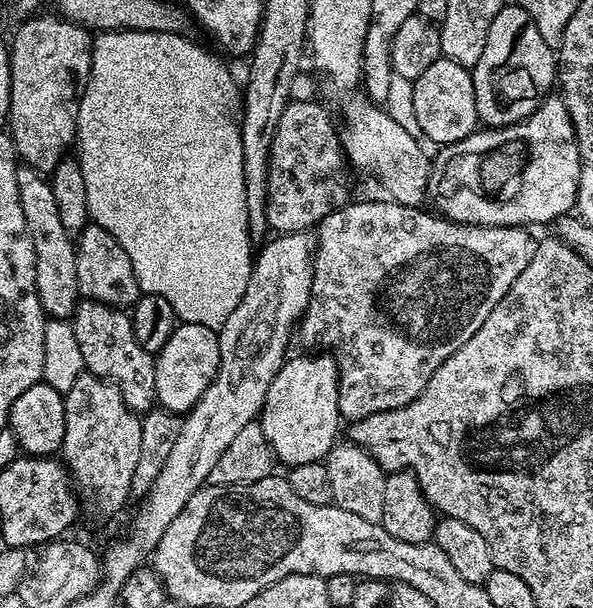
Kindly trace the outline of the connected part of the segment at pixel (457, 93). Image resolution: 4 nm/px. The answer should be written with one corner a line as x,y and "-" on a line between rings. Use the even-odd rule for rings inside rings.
441,56
411,83
412,114
416,117
415,129
425,139
437,142
443,148
461,142
466,136
476,133
480,117
474,96
474,80
472,71
462,64
454,64
454,60

